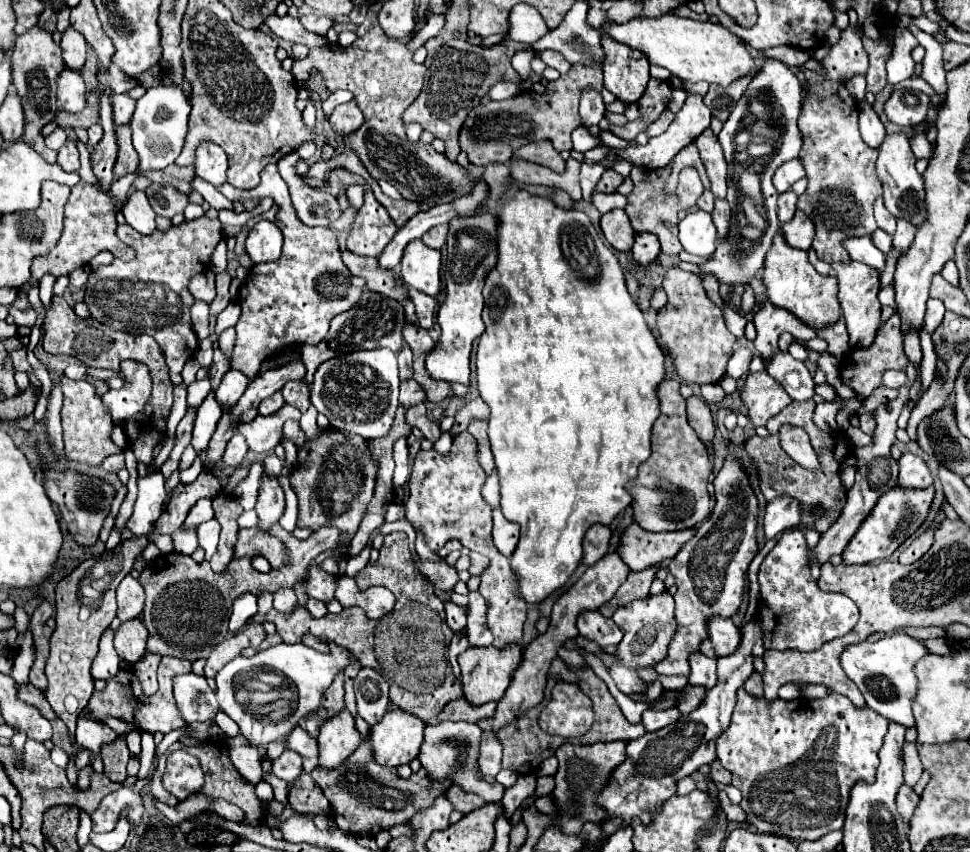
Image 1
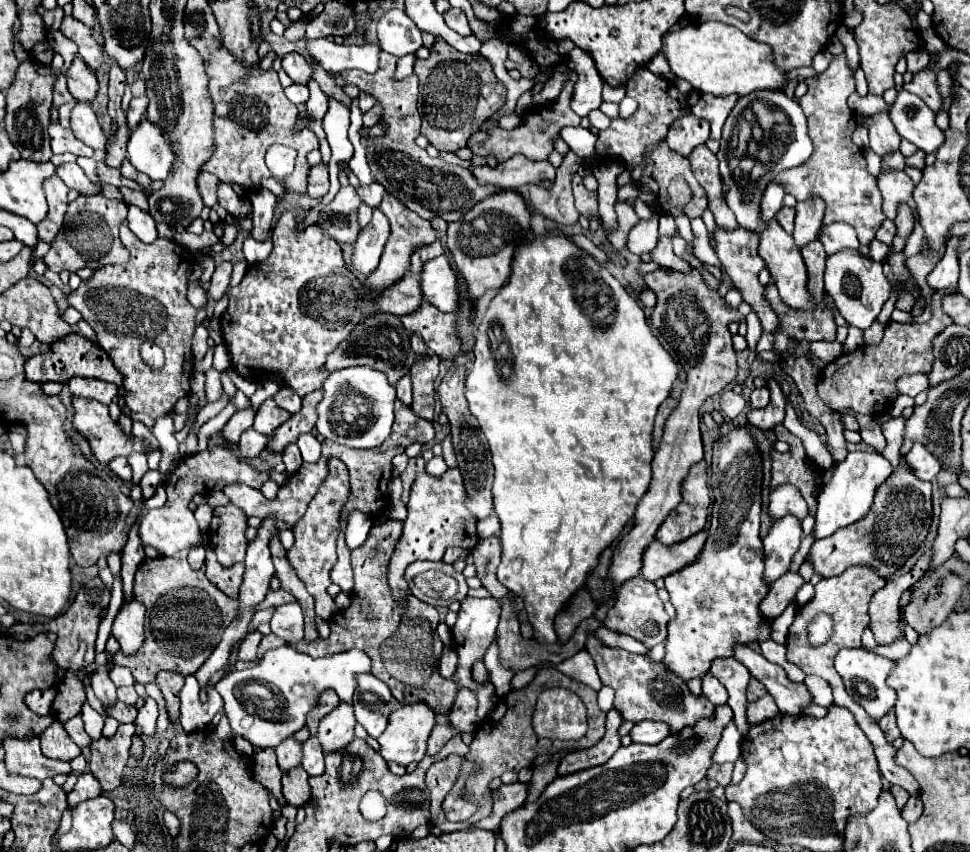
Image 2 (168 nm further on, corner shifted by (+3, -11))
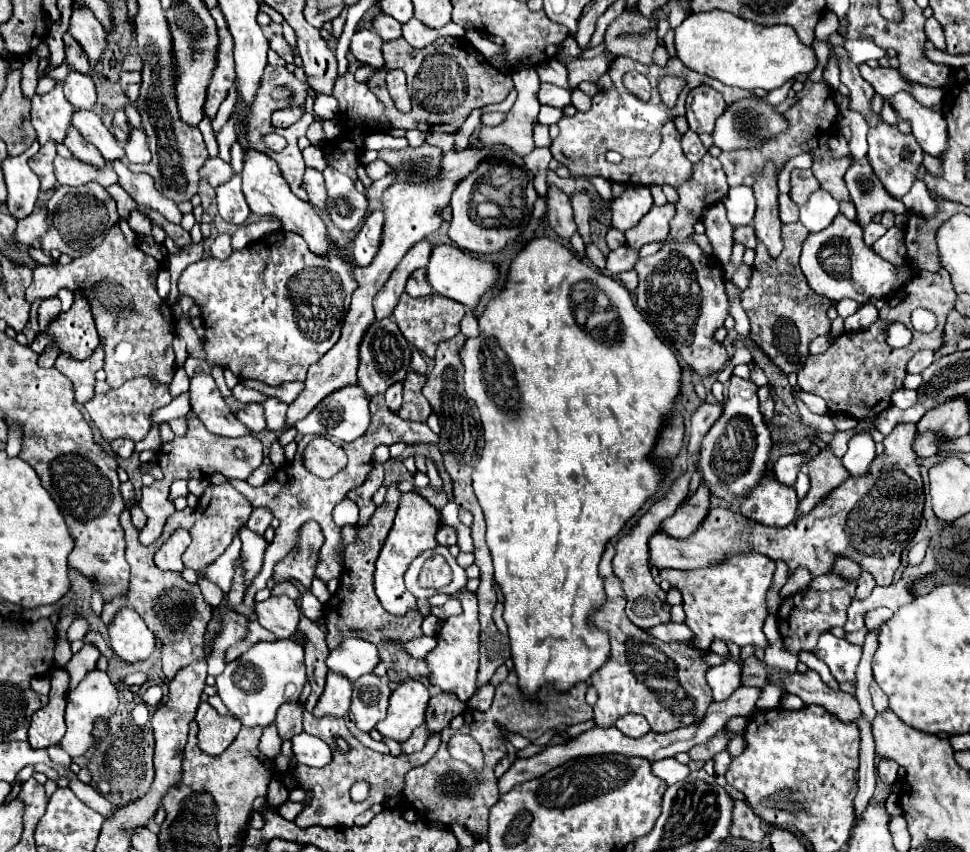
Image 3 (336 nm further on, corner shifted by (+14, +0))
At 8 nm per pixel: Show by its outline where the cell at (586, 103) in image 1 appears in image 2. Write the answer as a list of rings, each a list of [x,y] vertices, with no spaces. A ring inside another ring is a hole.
[[[573,48],[567,54],[567,66],[579,72],[579,84],[575,84],[575,92],[571,98],[571,110],[577,116],[589,116],[591,110],[601,106],[601,88],[603,78],[595,72],[595,62],[581,48]]]

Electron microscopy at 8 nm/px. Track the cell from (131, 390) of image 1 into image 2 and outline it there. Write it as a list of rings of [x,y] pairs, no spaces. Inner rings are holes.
[[[123,224],[119,232],[121,242],[131,252],[131,260],[127,264],[99,268],[87,282],[81,282],[67,300],[95,330],[101,348],[123,376],[125,402],[131,412],[157,418],[173,412],[175,402],[189,396],[193,374],[191,340],[197,328],[197,310],[187,302],[185,292],[187,272],[195,264],[195,254],[171,238],[157,238],[153,244],[143,244],[131,234],[127,224]],[[147,340],[165,352],[165,366],[159,372],[151,372],[139,356],[139,348]]]

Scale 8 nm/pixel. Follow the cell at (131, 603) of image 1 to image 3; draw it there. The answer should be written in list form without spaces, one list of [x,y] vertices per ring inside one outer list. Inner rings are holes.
[[[120,609],[108,629],[114,653],[126,663],[146,661],[156,647],[154,633],[146,627],[138,613],[132,613],[130,609]]]

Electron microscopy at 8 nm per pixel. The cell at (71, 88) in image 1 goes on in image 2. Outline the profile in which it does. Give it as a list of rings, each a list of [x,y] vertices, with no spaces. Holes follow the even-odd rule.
[[[87,102],[75,104],[75,108],[71,110],[71,130],[79,140],[83,140],[87,146],[95,148],[97,152],[105,150],[107,138],[101,132],[101,126],[95,118],[95,112],[91,110],[91,104],[87,104]]]

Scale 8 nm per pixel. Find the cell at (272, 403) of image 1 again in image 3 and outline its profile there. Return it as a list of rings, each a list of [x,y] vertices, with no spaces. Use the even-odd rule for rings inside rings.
[[[270,397],[264,401],[264,409],[266,409],[266,423],[268,423],[270,431],[278,431],[278,429],[286,427],[286,411],[288,411],[286,403]]]

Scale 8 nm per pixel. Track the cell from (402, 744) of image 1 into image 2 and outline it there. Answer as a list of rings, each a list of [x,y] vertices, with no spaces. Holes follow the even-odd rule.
[[[423,702],[407,704],[391,712],[385,732],[377,738],[385,762],[407,766],[419,762],[427,750],[427,738],[435,726],[435,714]]]

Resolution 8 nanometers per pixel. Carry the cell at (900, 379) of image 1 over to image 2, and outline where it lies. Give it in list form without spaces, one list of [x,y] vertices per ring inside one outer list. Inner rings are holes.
[[[913,374],[913,376],[901,376],[897,380],[897,394],[907,394],[915,398],[921,390],[927,390],[927,376],[925,374]]]

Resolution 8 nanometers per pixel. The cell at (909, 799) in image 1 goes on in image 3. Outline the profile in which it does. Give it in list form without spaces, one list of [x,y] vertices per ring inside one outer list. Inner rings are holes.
[[[880,759],[876,769],[878,769],[880,781],[890,783],[890,785],[898,781],[898,763],[896,761],[892,761],[892,759]]]

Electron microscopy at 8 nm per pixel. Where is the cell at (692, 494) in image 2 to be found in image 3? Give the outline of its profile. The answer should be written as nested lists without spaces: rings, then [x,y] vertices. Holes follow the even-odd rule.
[[[700,485],[688,503],[676,509],[676,513],[664,523],[664,529],[672,537],[690,537],[698,531],[700,523],[708,515],[710,509],[710,491],[706,485]]]

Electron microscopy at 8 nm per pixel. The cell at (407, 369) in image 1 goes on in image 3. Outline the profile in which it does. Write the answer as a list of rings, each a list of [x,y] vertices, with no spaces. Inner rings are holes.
[[[396,383],[396,385],[392,385],[386,393],[386,405],[388,405],[388,409],[392,409],[394,413],[400,409],[400,403],[402,403],[402,383]]]

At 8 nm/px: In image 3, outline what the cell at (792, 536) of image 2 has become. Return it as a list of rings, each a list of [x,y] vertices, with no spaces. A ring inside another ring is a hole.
[[[764,473],[760,483],[742,497],[736,497],[740,511],[768,527],[786,527],[796,519],[796,489],[776,481],[774,473]]]

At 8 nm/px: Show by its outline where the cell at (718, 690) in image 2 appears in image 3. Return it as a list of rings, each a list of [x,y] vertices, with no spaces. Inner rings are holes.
[[[746,645],[740,649],[738,661],[728,659],[726,663],[718,665],[718,667],[710,667],[706,677],[708,677],[708,685],[714,691],[714,701],[724,701],[728,699],[738,687],[740,687],[740,675],[742,675],[742,663],[744,659],[752,657],[756,651],[754,645]]]

